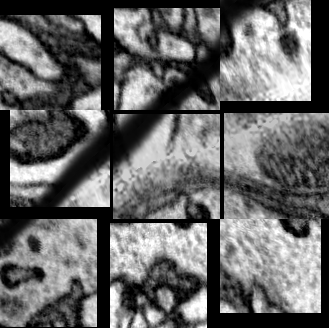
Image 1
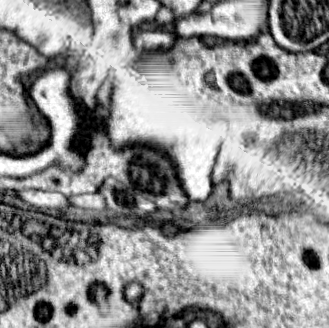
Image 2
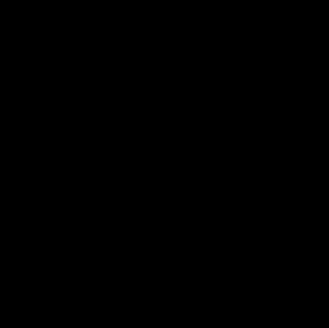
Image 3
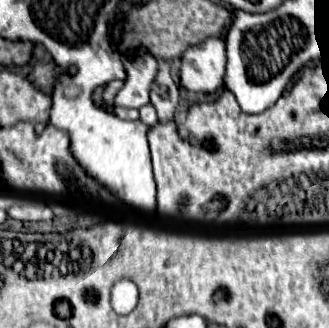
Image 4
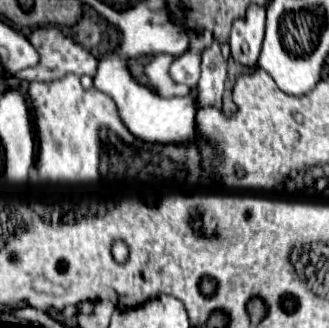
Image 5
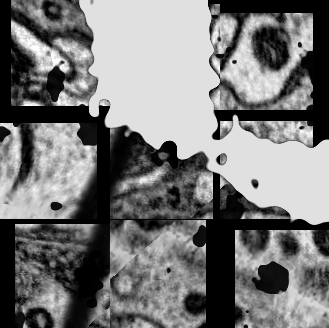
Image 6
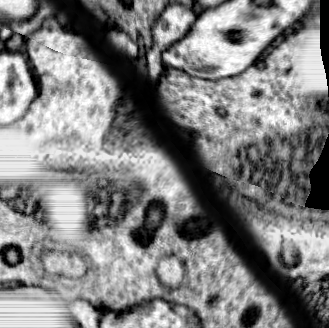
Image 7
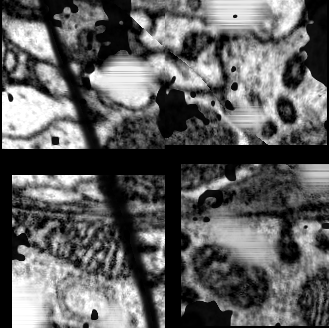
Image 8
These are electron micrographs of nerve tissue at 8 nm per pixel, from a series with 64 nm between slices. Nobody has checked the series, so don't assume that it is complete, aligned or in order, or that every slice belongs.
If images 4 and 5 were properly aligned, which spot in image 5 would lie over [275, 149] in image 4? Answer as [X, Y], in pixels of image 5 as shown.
[319, 135]

